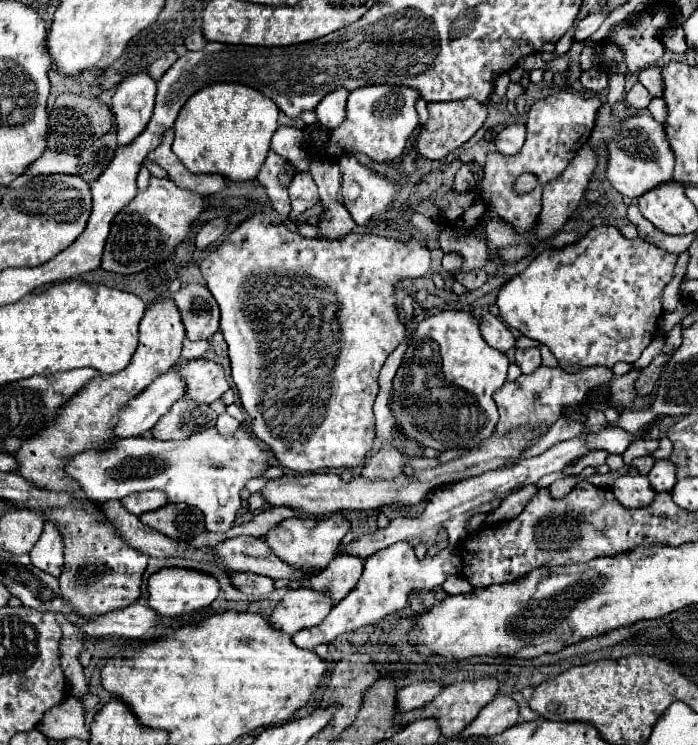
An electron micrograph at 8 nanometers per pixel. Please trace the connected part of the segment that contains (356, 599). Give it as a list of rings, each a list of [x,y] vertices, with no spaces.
[[[408,541],[394,543],[374,555],[370,555],[364,563],[364,573],[358,585],[332,607],[330,615],[316,627],[308,627],[298,631],[292,641],[302,649],[314,649],[320,643],[332,643],[338,635],[364,627],[364,625],[378,625],[386,615],[402,611],[410,603],[410,595],[418,590],[432,590],[440,587],[448,577],[458,575],[462,569],[462,557],[454,549],[440,551],[434,559],[418,559],[414,549]]]

